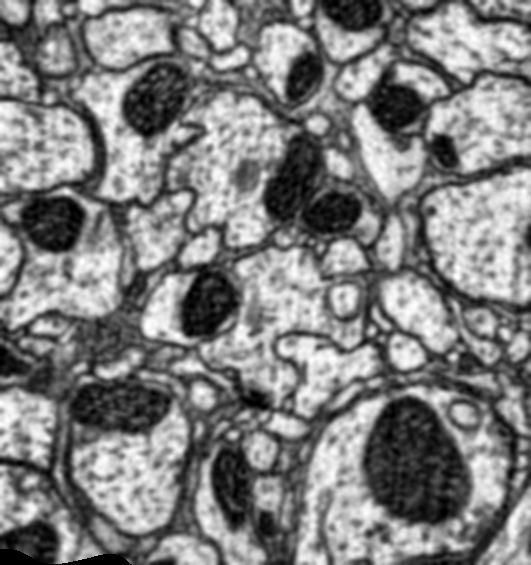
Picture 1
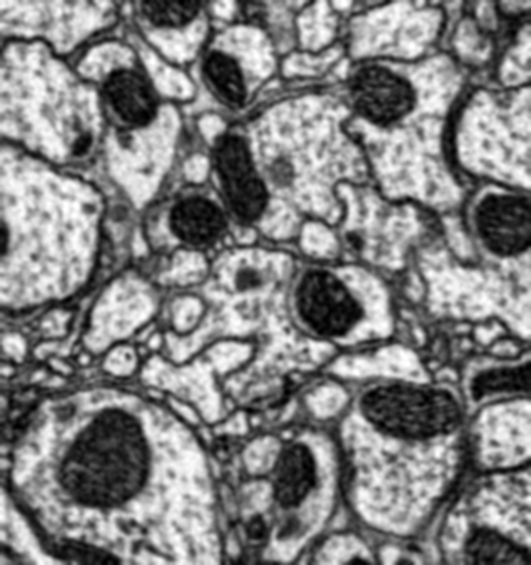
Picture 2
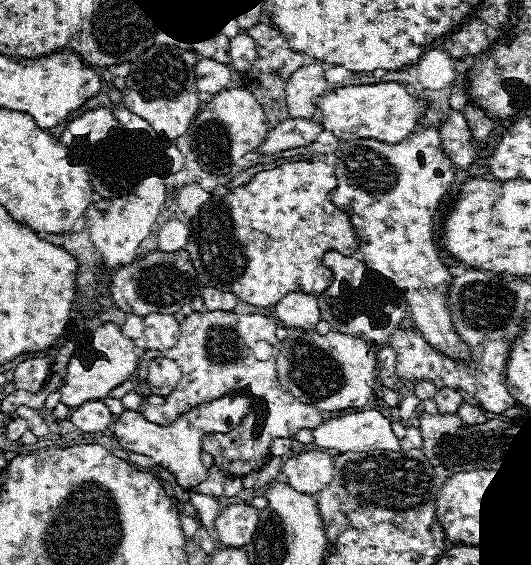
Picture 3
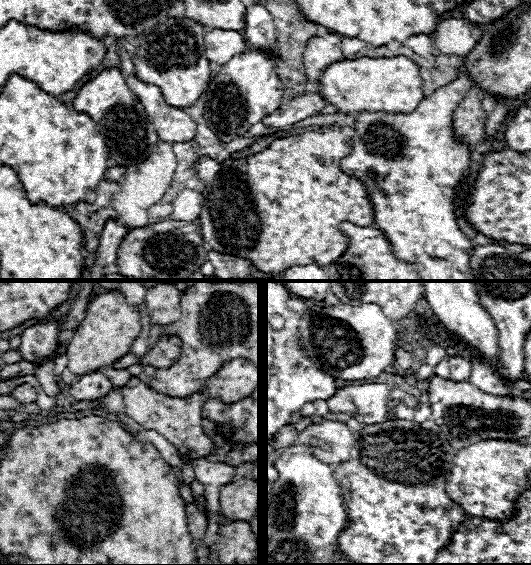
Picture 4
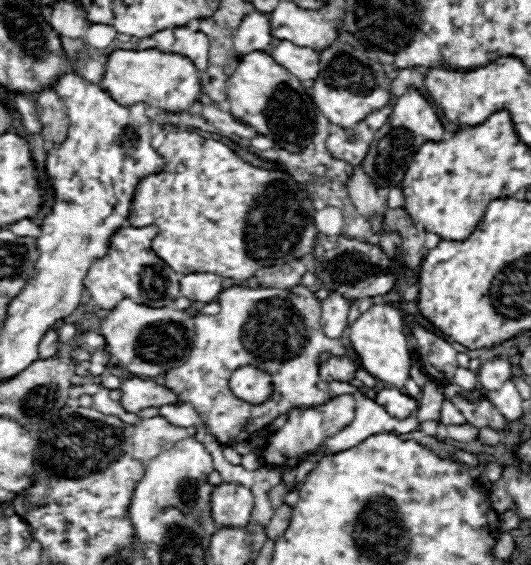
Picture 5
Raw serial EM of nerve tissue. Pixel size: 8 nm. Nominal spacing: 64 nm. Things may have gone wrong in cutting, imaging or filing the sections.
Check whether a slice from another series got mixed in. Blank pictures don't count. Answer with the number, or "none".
none

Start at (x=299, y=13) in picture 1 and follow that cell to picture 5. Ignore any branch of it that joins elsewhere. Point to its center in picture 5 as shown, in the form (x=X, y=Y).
(x=302, y=62)

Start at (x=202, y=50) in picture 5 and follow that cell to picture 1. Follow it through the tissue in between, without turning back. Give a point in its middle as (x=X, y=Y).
(x=218, y=20)

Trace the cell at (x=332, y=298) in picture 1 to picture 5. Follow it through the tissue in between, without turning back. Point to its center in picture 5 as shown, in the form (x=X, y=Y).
(x=345, y=369)

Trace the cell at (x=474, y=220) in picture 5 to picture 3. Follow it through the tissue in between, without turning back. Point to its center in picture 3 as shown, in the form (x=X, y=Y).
(x=11, y=162)

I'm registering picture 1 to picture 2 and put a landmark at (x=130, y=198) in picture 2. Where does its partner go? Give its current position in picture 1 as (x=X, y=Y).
(x=400, y=196)

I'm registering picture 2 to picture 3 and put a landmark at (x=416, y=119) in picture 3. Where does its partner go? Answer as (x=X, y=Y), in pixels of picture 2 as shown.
(x=425, y=36)

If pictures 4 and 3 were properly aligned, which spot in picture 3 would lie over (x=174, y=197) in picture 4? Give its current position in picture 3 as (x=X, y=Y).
(x=161, y=229)

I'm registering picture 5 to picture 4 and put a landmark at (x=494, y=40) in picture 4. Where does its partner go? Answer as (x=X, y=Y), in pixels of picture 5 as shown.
(x=31, y=26)

